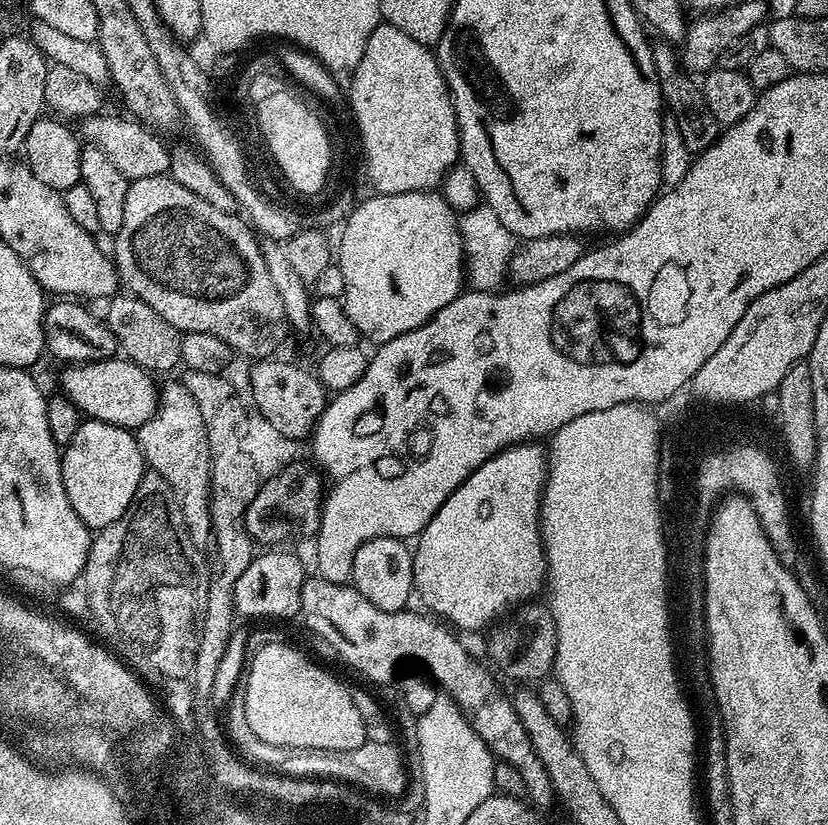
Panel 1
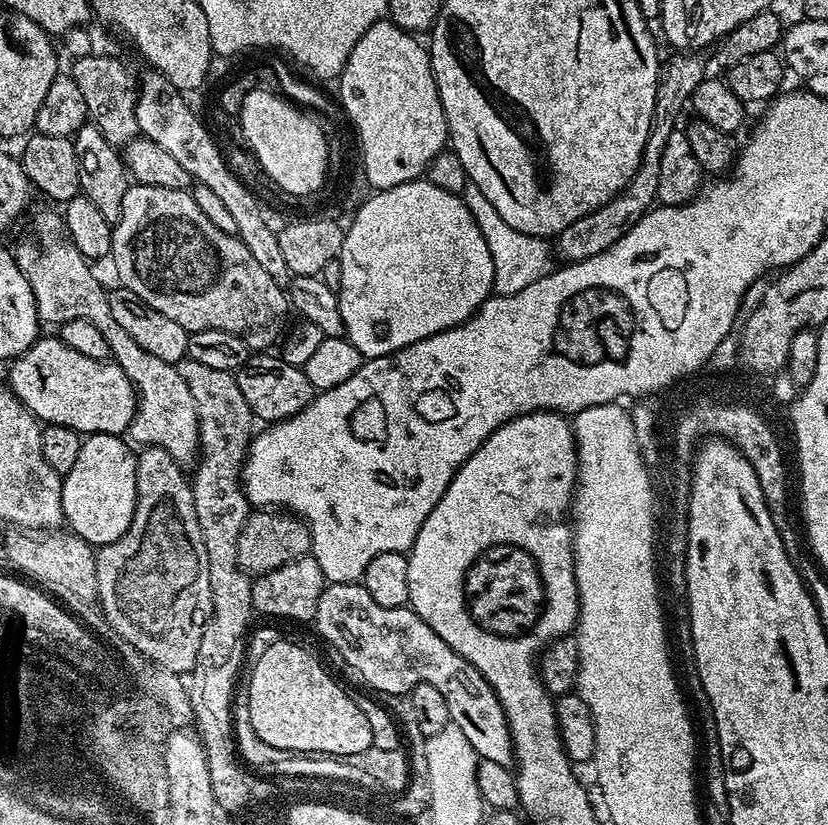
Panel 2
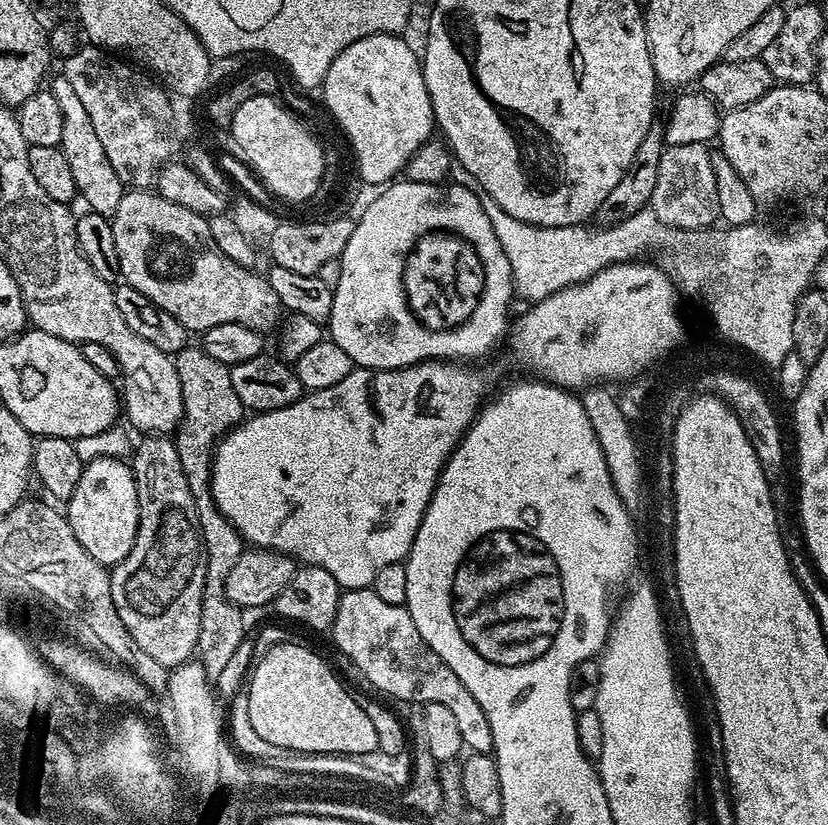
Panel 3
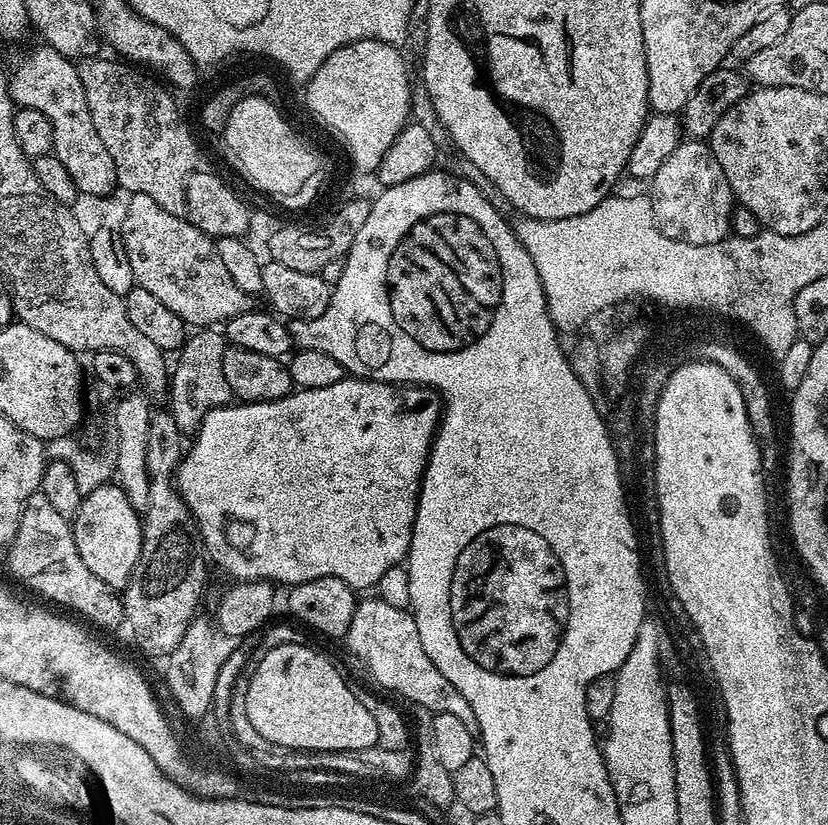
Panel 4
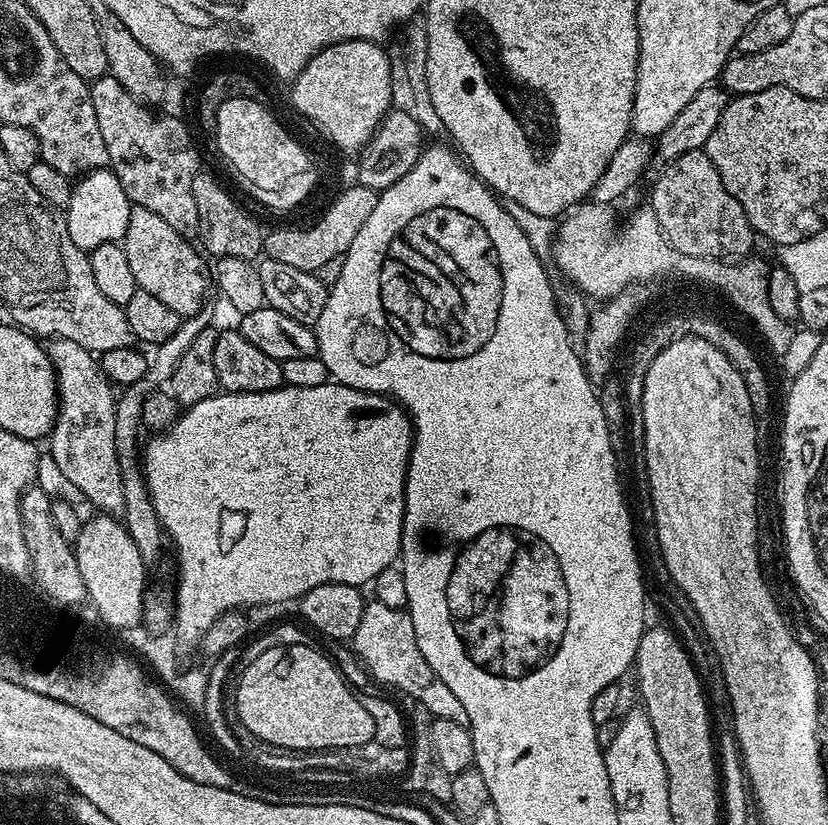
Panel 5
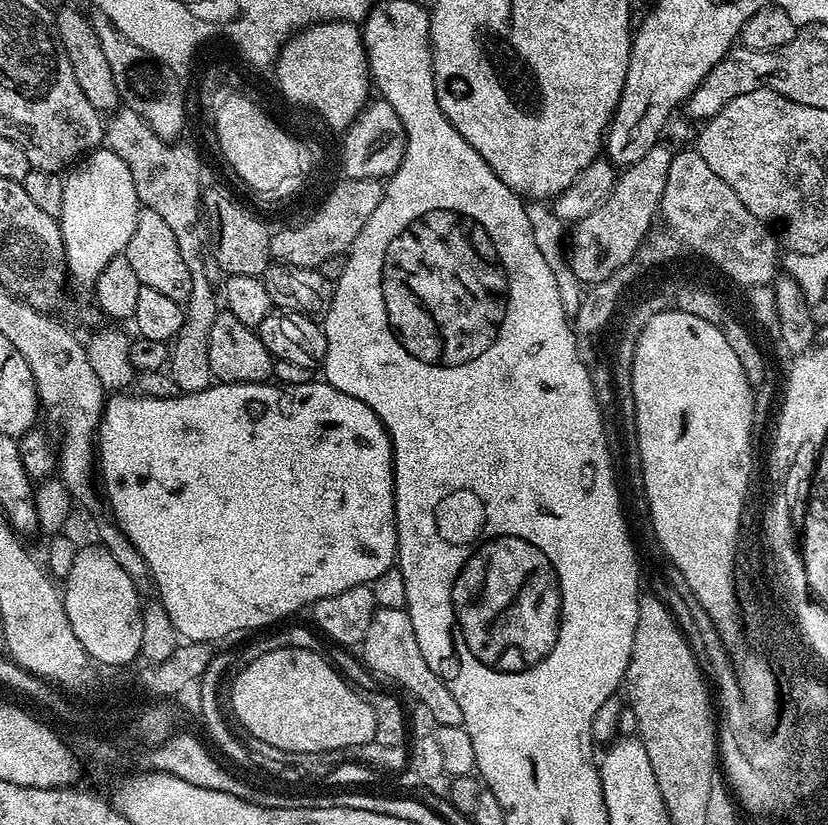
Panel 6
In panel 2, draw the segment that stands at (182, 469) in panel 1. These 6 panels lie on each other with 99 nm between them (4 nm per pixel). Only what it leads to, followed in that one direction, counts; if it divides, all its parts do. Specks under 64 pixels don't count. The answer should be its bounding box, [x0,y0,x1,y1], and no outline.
[11,211,200,464]

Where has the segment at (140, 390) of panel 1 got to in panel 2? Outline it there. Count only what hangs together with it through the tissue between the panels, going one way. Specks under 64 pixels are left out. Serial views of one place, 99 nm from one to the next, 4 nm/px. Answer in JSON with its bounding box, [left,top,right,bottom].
[7,335,136,434]

